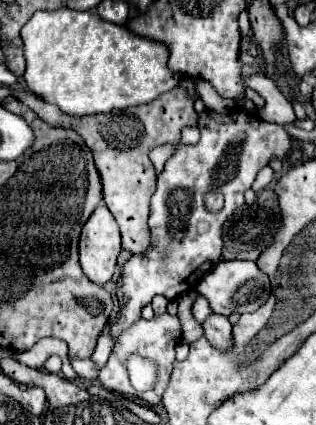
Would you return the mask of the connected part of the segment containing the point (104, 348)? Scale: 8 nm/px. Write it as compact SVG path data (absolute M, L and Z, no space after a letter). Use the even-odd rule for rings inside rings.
M106 326L106 330L104 330L102 336L98 338L98 346L96 346L94 354L92 354L92 362L96 364L98 370L104 368L110 352L112 352L112 346L114 346L114 342L112 342L112 336L110 336L110 326Z

